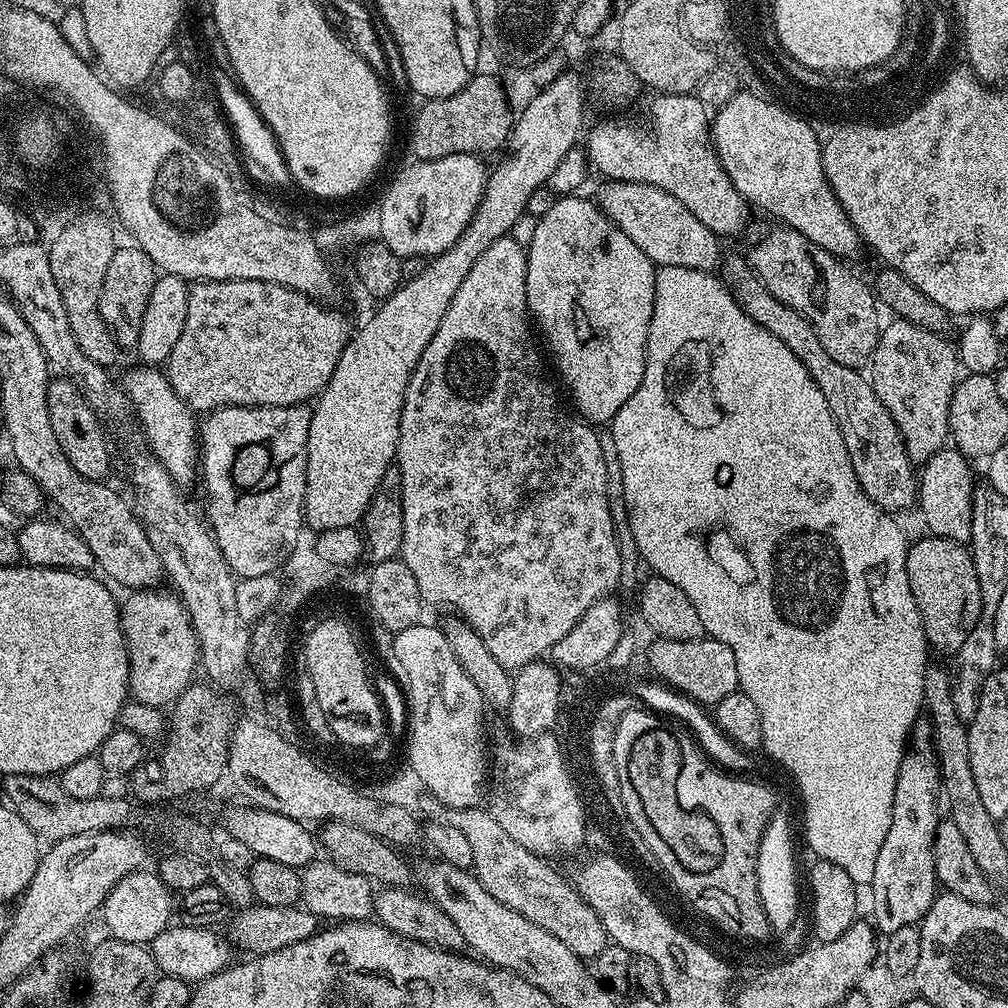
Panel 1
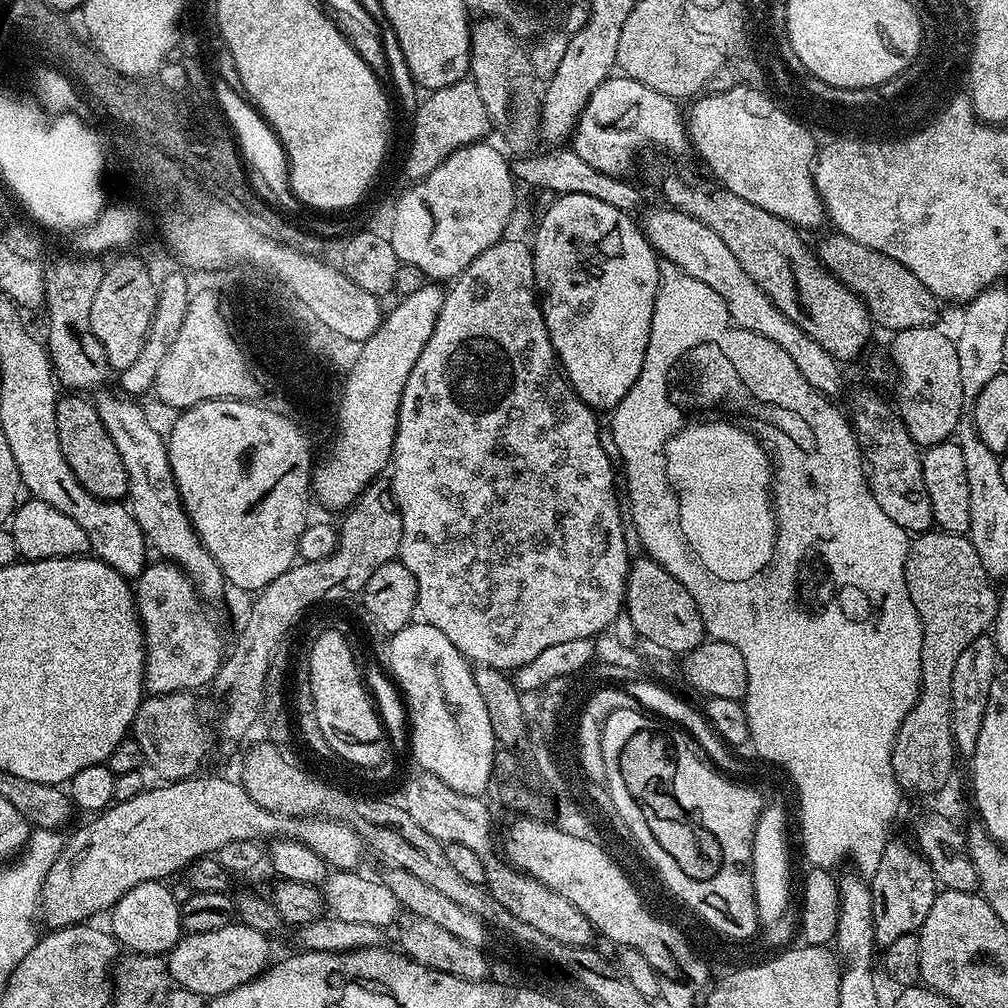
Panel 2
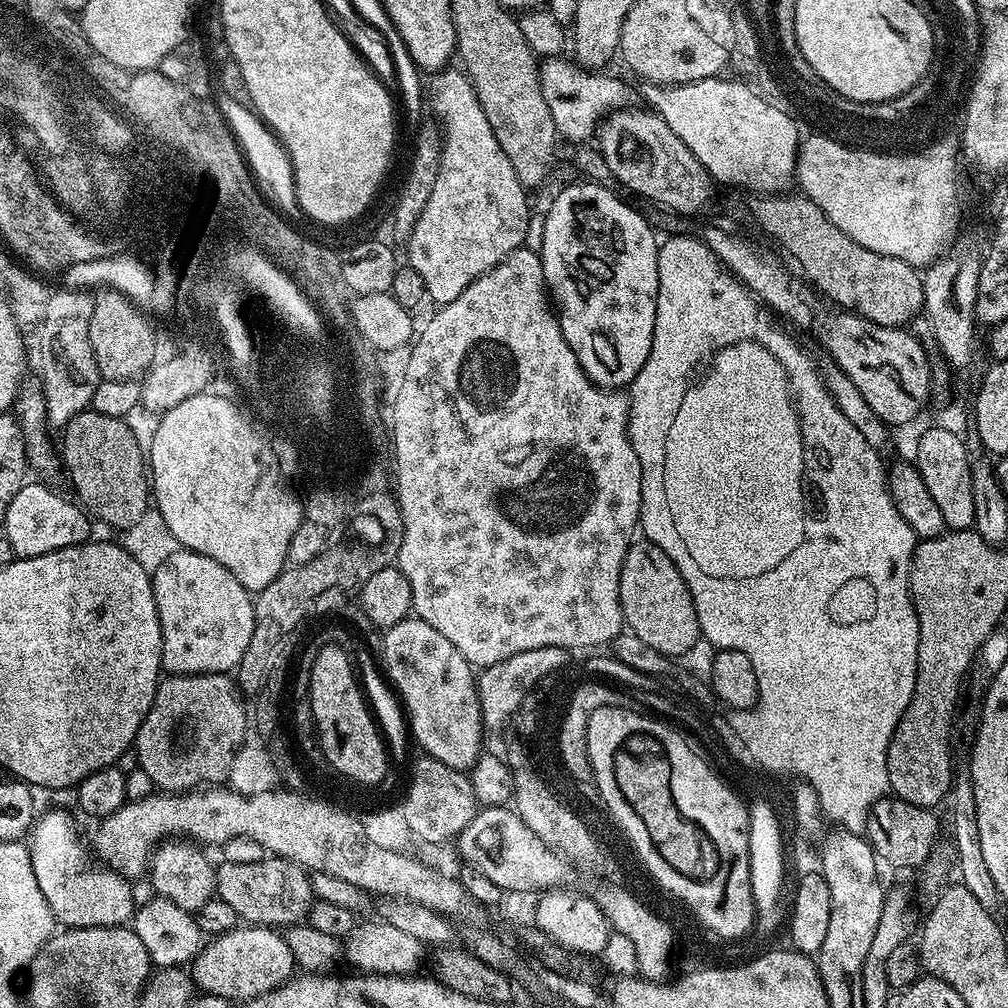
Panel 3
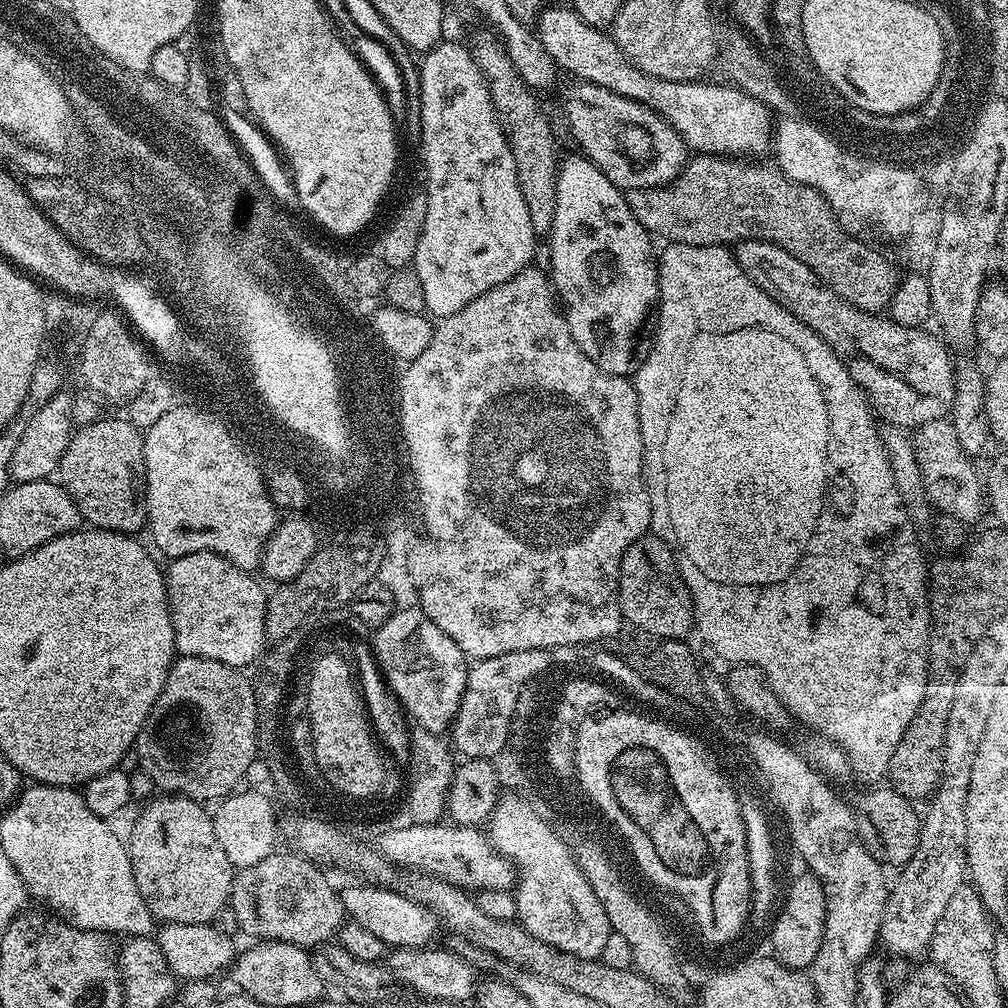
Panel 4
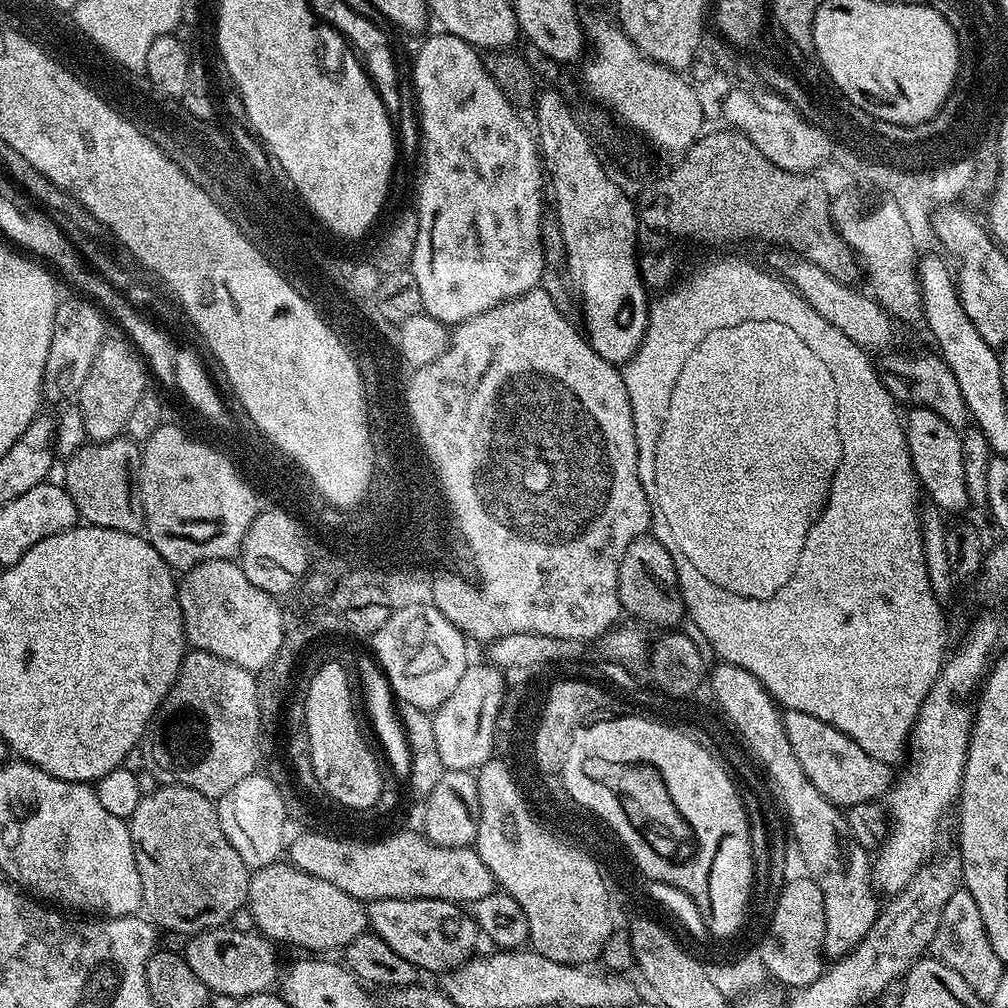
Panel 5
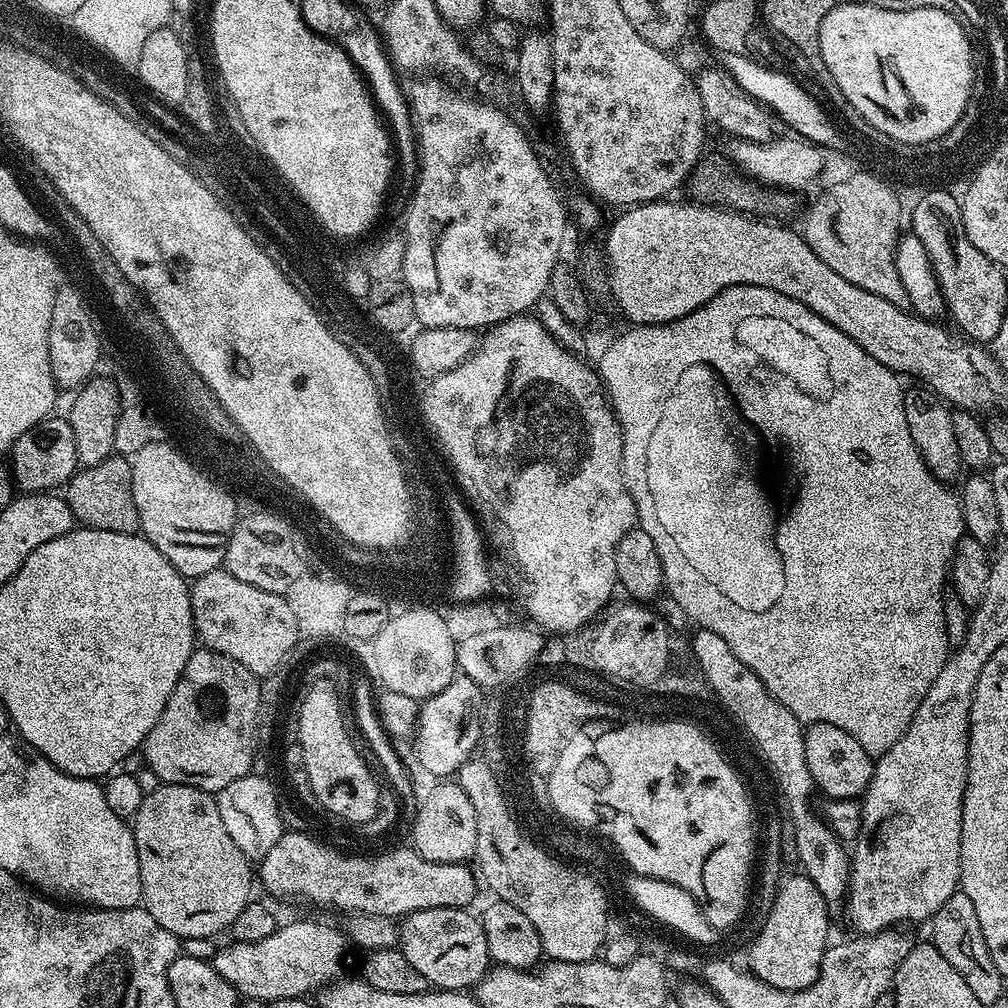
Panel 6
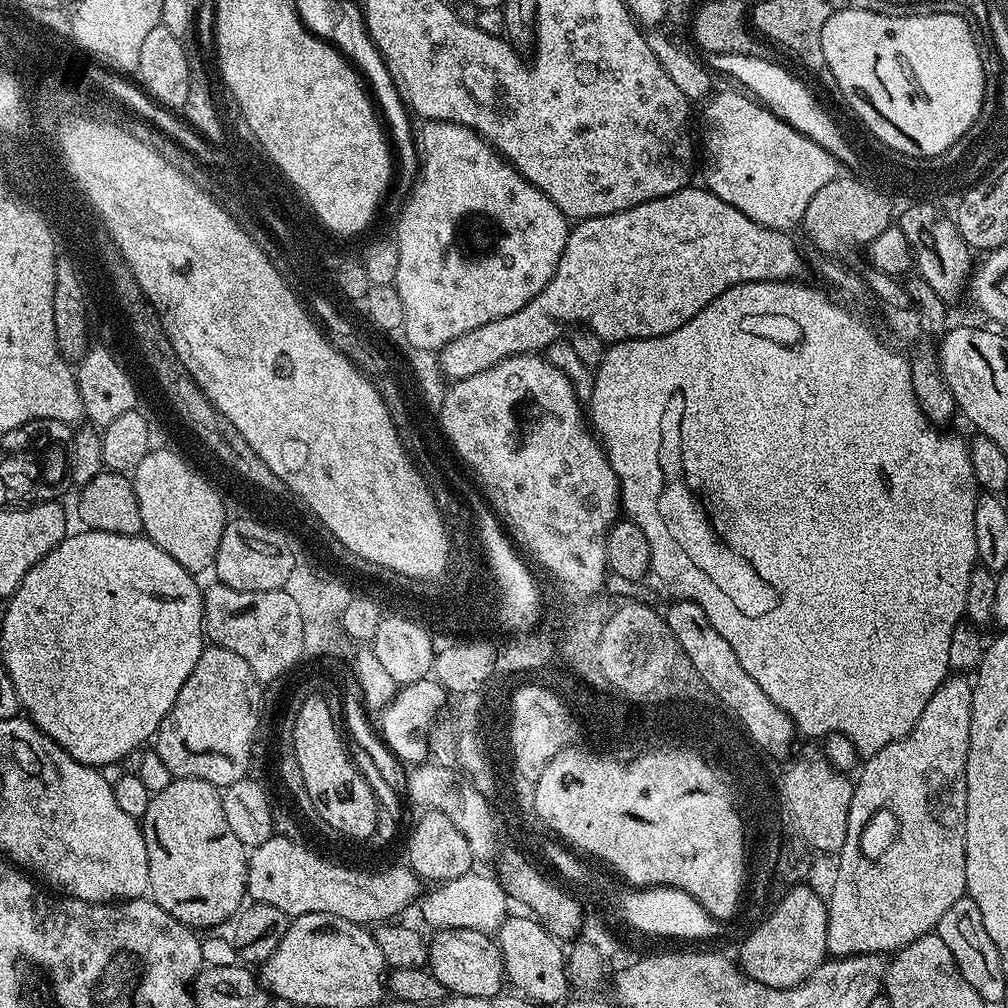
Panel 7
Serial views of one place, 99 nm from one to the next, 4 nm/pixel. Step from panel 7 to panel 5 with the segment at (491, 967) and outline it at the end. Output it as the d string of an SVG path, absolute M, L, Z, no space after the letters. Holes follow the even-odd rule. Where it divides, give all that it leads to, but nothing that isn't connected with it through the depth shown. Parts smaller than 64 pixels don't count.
M386 898L385 900L373 900L367 905L368 910L368 926L371 931L376 933L378 938L382 938L386 942L386 946L390 946L390 950L395 950L398 954L402 954L402 958L406 958L406 962L410 962L421 973L437 972L443 974L450 972L454 968L461 968L467 960L472 959L476 948L476 936L478 940L478 929L476 921L461 905L453 904L451 900L431 900L430 898Z

